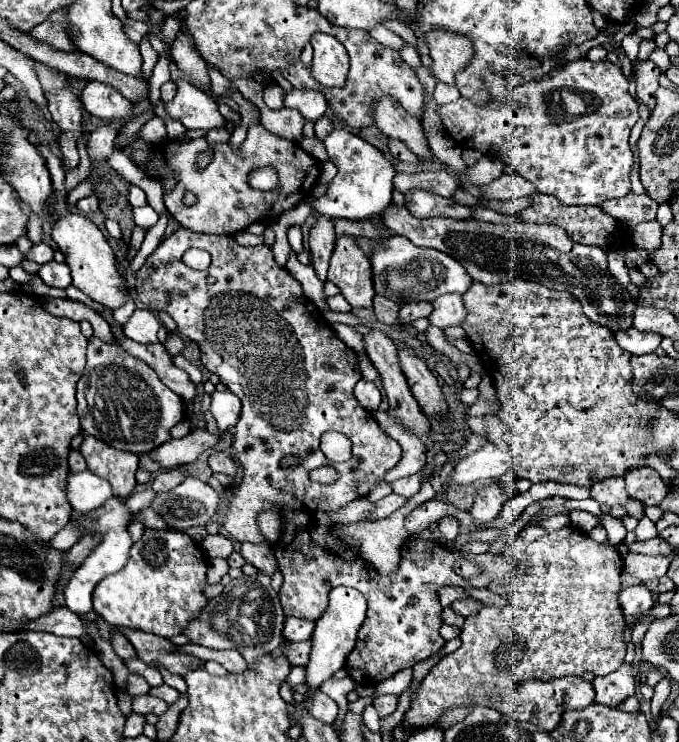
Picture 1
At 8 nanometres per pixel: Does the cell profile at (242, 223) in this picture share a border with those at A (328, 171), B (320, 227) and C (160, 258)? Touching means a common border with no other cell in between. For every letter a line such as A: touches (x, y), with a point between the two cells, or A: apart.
A: touches (320, 173)
B: apart
C: touches (205, 232)

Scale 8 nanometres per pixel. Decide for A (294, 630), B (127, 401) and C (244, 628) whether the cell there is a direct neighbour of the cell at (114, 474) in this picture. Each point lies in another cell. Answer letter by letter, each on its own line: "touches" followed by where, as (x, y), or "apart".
A: apart
B: touches (109, 444)
C: apart

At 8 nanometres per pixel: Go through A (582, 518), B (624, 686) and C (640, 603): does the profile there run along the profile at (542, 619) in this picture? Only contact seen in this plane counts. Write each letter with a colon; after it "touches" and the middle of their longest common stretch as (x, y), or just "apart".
A: touches (579, 528)
B: touches (610, 672)
C: touches (620, 607)

